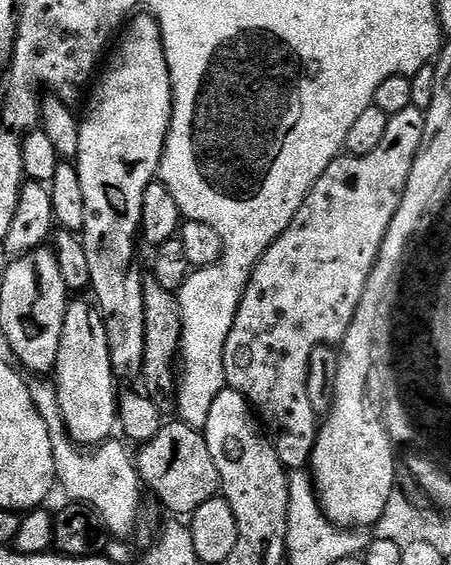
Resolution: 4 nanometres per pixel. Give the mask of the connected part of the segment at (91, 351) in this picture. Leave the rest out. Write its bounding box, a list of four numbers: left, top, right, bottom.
[53,299,117,446]

